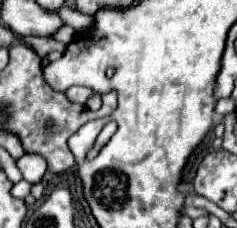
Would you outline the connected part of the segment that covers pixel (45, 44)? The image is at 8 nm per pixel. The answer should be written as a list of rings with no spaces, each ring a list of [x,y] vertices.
[[[26,36],[23,37],[25,42],[29,44],[40,57],[48,55],[50,51],[64,51],[64,45],[62,43],[52,43],[52,39],[44,39],[44,37]]]

